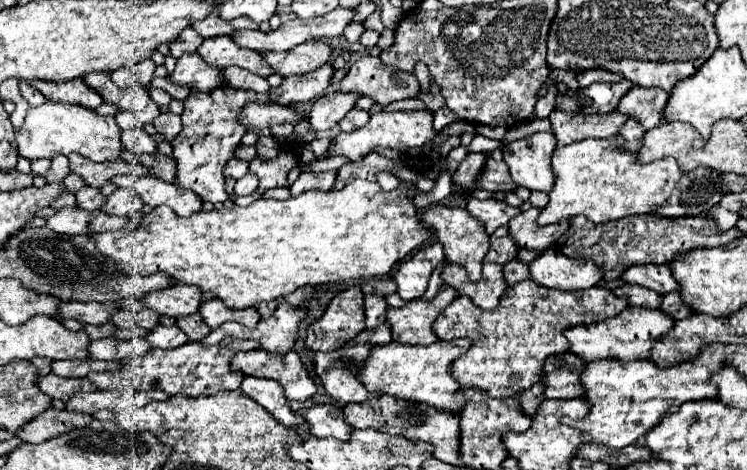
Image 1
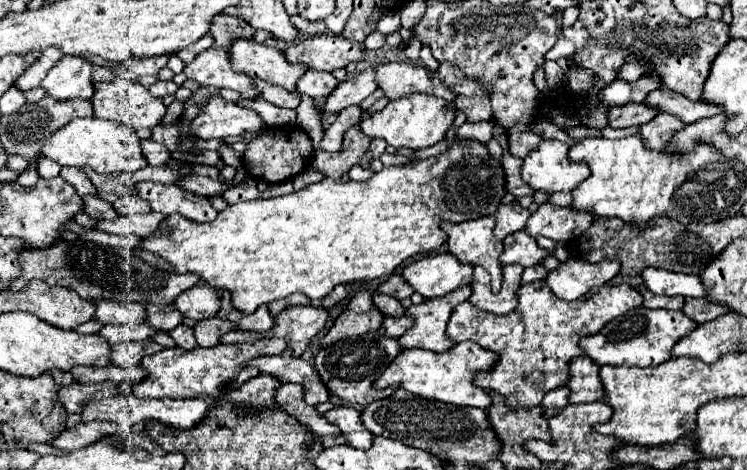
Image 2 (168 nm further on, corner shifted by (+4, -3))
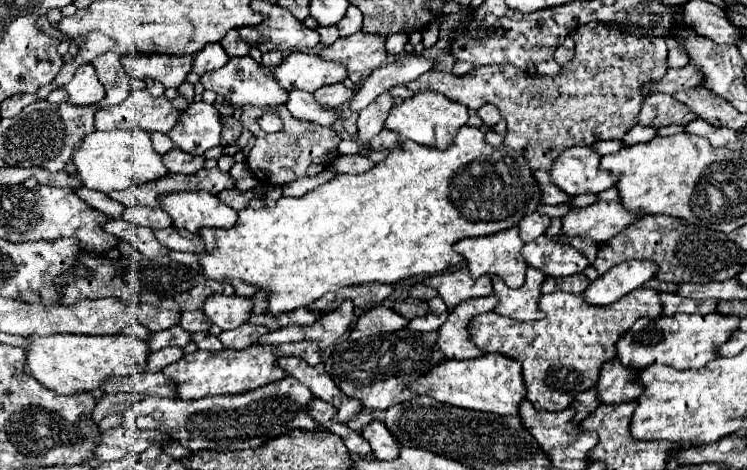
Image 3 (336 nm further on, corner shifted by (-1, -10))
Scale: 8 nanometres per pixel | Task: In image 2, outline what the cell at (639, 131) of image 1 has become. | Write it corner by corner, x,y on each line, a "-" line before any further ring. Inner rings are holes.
658,114
654,120
640,126
640,134
644,144
650,146
650,150
660,150
670,140
672,132
678,132
680,128
684,128
684,124
676,116

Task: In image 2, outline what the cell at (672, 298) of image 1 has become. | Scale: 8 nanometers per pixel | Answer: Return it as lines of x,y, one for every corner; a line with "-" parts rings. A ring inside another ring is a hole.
686,298
682,312
686,316
692,316
694,322
708,322
708,320
714,320
714,318
726,314
728,308
724,308
720,304
712,304
712,302
702,300
702,298

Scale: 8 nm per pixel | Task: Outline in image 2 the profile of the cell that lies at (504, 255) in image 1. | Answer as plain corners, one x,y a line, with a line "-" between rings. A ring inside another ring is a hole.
514,232
508,234
504,240
504,252
498,262
502,264
520,264
520,266
534,266
542,258
548,256
546,250
542,250
534,238
530,238
526,232

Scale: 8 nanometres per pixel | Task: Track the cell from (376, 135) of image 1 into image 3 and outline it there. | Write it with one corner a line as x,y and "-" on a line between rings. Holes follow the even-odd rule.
423,91
423,93
415,93
413,97
405,99
401,105
393,105
389,111
389,117
385,121
385,127
391,131
397,131
401,139
411,139
425,147
445,149
451,145
451,139
457,135
459,127
463,127
467,123
467,119
469,119
467,111
469,111
467,107
447,99
441,93

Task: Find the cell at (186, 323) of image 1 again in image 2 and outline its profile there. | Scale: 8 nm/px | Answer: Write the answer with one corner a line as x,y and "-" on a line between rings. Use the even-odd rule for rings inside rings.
210,318
210,320
200,320
194,326
194,334
196,334
196,342
198,346
214,346
218,344
218,338
226,332
230,332
234,326
230,322
220,322
218,318

